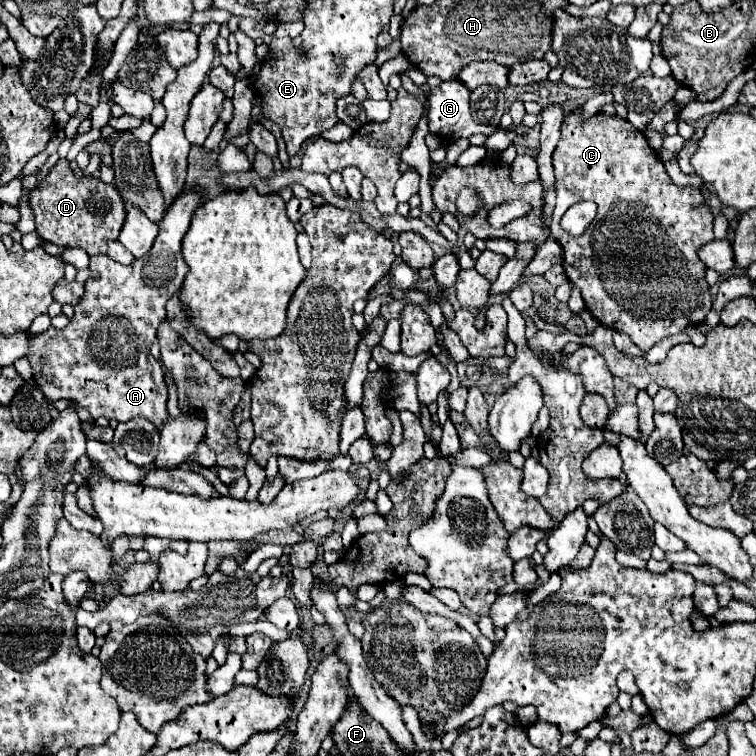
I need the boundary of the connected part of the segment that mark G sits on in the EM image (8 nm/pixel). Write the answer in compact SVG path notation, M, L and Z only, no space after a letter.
M456 79L444 81L428 95L428 129L444 141L474 134L492 135L496 127L478 125L470 117L470 91Z

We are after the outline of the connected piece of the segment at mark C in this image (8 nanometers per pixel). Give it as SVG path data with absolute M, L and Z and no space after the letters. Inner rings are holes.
M580 107L564 117L562 137L552 155L552 163L556 175L556 207L550 231L562 245L562 267L566 277L580 291L586 309L594 315L594 319L608 329L626 333L642 351L648 351L664 337L702 323L712 307L712 297L706 283L706 265L698 259L698 249L714 239L714 215L700 189L676 187L670 181L658 153L648 145L646 137L630 125L630 121L606 113L596 113L590 119L582 119ZM580 199L592 199L598 205L596 219L580 237L558 235L562 215ZM670 249L676 251L674 259L668 255Z

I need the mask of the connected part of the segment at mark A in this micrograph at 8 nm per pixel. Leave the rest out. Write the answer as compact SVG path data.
M184 191L160 221L152 249L128 267L108 255L90 257L92 277L84 285L86 295L76 305L70 323L64 329L50 327L46 333L30 337L30 353L26 359L48 399L76 401L86 407L94 419L100 415L116 421L144 417L154 423L156 429L166 423L168 387L162 363L150 355L150 345L156 339L160 323L166 319L164 307L168 299L172 299L184 283L186 263L182 261L180 243L200 203L198 193Z

